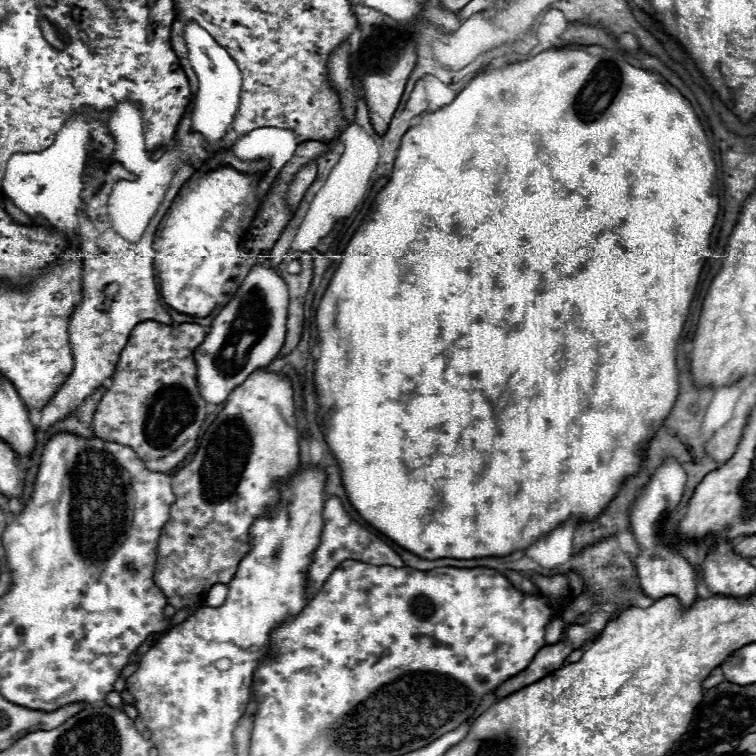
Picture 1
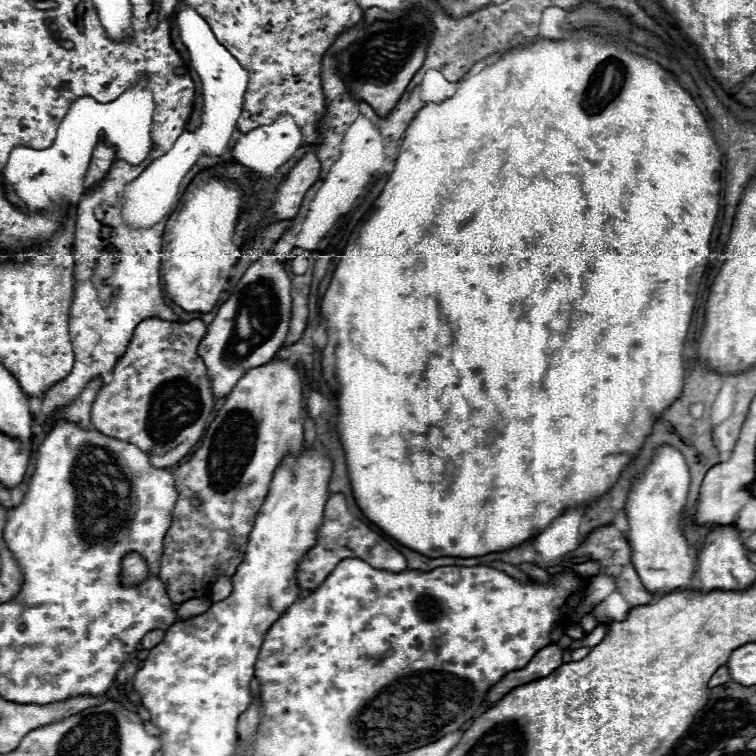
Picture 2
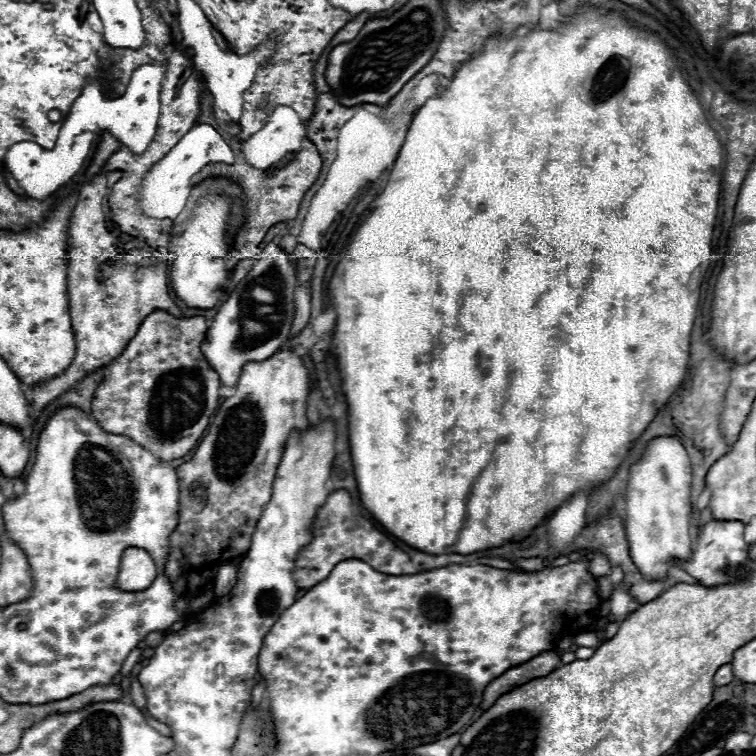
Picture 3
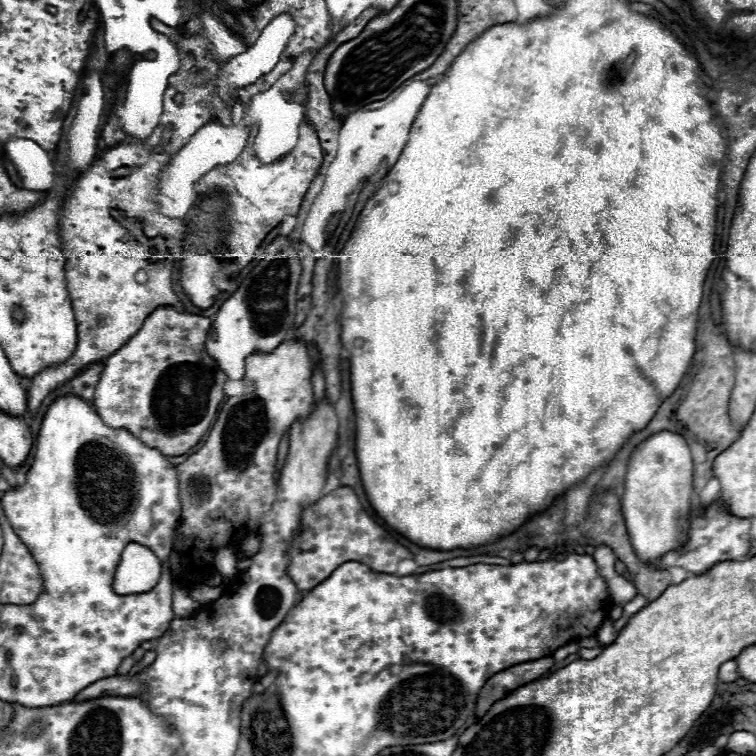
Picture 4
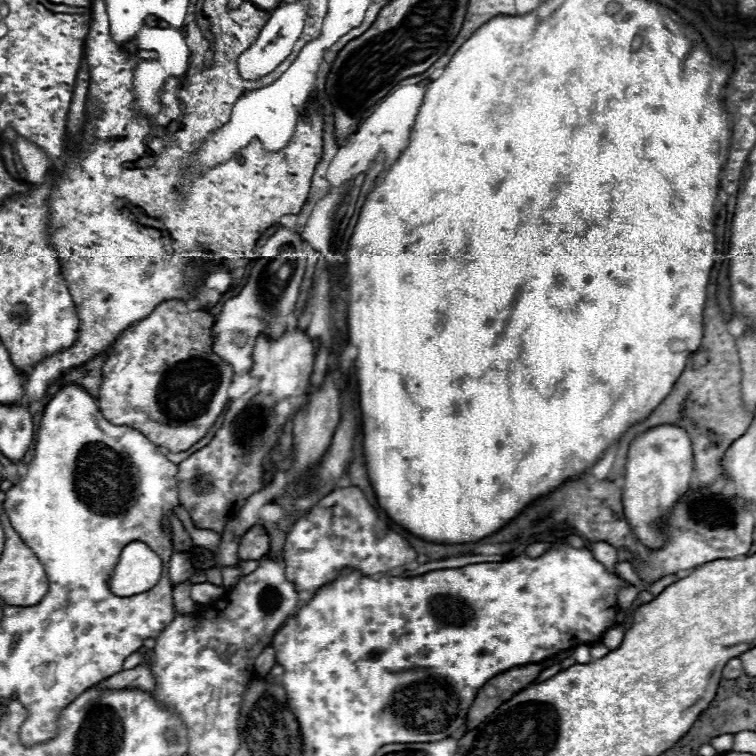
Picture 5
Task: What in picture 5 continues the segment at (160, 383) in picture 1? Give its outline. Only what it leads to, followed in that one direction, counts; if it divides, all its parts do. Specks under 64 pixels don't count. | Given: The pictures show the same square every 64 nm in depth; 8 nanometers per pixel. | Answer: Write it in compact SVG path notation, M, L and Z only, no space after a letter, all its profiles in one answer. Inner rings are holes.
M168 300L168 302L162 302L156 306L156 310L146 316L144 320L136 322L134 326L130 326L118 340L116 344L112 346L110 350L110 356L106 358L104 362L104 368L102 368L102 384L100 384L100 392L98 392L98 408L100 412L104 414L104 418L112 424L124 424L124 426L130 426L130 428L136 428L140 434L144 434L152 444L160 446L160 448L166 448L168 452L184 452L188 448L192 448L198 440L202 440L206 436L206 432L212 428L212 424L216 422L216 418L220 416L220 412L224 410L224 406L228 404L228 388L230 388L230 382L234 378L234 372L232 368L222 362L214 352L212 352L212 330L214 326L214 316L204 312L204 310L194 310L190 312L186 308L186 302L180 302L180 300Z

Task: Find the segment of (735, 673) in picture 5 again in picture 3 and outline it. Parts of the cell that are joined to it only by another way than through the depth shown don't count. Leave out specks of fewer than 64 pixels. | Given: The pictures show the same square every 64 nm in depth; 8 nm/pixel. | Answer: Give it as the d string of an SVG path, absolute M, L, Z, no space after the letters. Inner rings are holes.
M724 664L718 668L718 672L714 674L714 686L720 686L720 684L730 684L734 680L734 674L732 674L732 666L730 664Z

